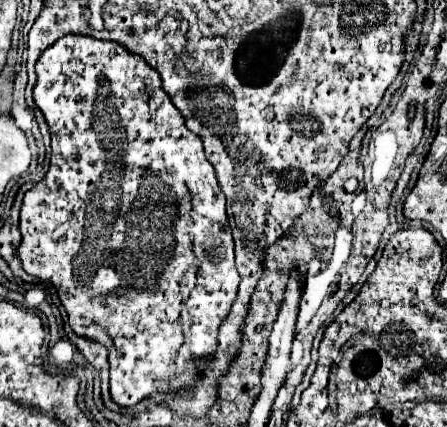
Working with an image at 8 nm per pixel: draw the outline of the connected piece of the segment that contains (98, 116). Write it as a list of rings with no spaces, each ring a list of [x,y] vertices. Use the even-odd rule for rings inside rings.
[[[65,36],[65,38],[57,40],[57,44],[53,44],[53,48],[47,48],[43,52],[43,56],[35,64],[35,74],[37,74],[37,82],[33,88],[33,100],[35,100],[37,108],[43,112],[45,122],[49,124],[53,152],[51,152],[49,172],[23,198],[21,234],[23,234],[23,240],[27,238],[29,244],[37,242],[37,252],[33,252],[33,260],[21,260],[21,262],[23,262],[23,268],[31,276],[37,276],[39,280],[47,280],[57,288],[59,298],[69,314],[69,324],[75,334],[107,346],[109,364],[111,364],[111,382],[109,382],[111,396],[119,406],[131,408],[133,404],[137,404],[139,400],[147,398],[155,392],[181,388],[183,384],[195,382],[195,378],[197,378],[195,358],[199,358],[199,360],[207,358],[213,352],[213,346],[217,346],[215,344],[217,328],[219,328],[221,320],[225,320],[225,316],[229,314],[229,308],[235,300],[237,286],[241,280],[237,266],[235,266],[234,239],[226,213],[226,197],[217,184],[213,166],[205,158],[201,138],[185,128],[181,114],[177,112],[177,108],[173,106],[173,102],[161,88],[159,72],[149,68],[149,64],[145,64],[145,60],[141,60],[141,56],[133,56],[133,54],[125,52],[125,48],[121,48],[121,44],[111,44],[111,42],[95,40],[89,36]],[[197,200],[199,200],[199,204],[205,206],[205,208],[201,208],[205,212],[201,212],[199,208],[195,212],[191,210],[191,208],[195,208]],[[95,210],[99,210],[99,230],[97,232],[95,232]],[[91,228],[95,232],[93,240],[84,240],[84,238],[91,238],[91,236],[87,236],[87,232],[91,234]]]

